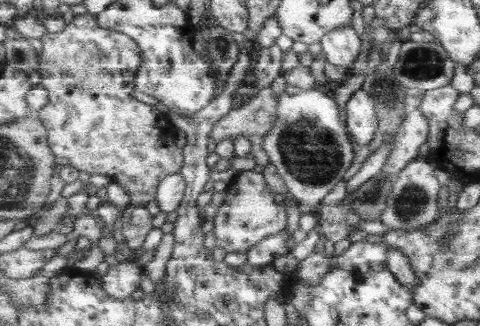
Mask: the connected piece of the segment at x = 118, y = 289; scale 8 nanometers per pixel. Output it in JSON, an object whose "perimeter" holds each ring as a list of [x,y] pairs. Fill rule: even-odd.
{"perimeter":[[[131,260],[110,263],[108,272],[101,277],[104,290],[118,300],[127,299],[140,289],[141,277],[145,271],[145,268],[139,267]]]}

